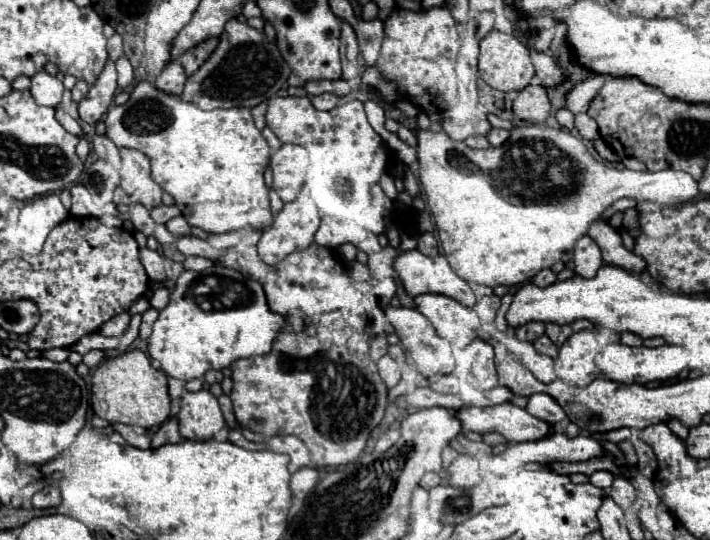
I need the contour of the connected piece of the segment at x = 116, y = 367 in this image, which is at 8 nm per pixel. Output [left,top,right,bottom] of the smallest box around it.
[92,348,170,428]

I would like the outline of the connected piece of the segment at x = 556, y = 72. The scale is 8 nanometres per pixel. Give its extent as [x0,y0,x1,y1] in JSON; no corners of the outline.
[530,50,564,86]

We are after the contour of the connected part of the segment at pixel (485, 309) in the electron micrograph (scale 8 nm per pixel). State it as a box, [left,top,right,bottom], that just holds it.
[474,294,500,322]

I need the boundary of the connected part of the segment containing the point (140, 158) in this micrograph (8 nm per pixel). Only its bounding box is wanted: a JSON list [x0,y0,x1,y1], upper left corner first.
[114,148,162,210]

